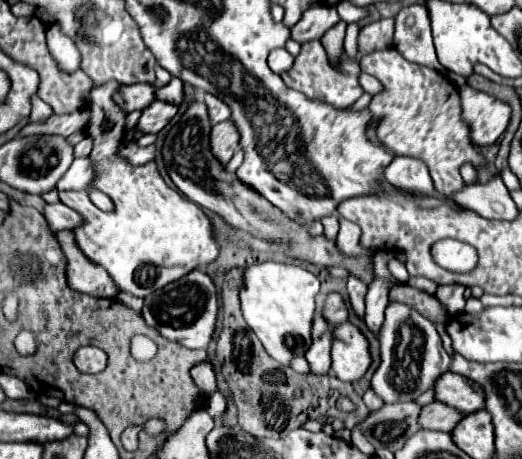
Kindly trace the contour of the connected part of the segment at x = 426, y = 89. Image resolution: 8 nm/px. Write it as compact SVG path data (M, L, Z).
M395 49L375 51L363 57L361 71L377 77L385 87L385 91L373 97L369 105L369 111L373 113L373 123L377 125L379 141L395 155L423 159L431 171L435 189L439 193L451 197L455 191L459 191L465 185L459 175L459 167L465 161L471 161L477 167L483 163L483 157L473 151L473 145L469 141L469 127L461 121L457 87L449 85L449 79L445 79L443 85L441 73L405 61Z

